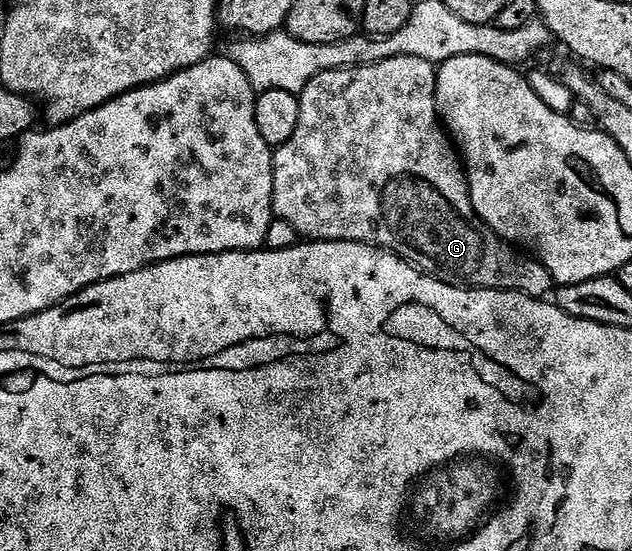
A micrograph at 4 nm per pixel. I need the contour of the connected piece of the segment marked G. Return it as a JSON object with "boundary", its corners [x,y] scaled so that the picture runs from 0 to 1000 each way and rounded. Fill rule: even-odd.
{"boundary":[[[619,103],[612,111],[600,111],[579,122],[544,122],[535,129],[505,132],[491,147],[486,162],[476,165],[473,178],[476,196],[473,198],[473,227],[467,227],[467,243],[460,249],[460,256],[454,256],[446,267],[437,269],[432,278],[432,388],[437,396],[454,401],[454,408],[460,408],[460,416],[467,416],[478,436],[506,437],[511,441],[582,441],[611,456],[620,456],[625,463],[633,463],[641,475],[653,479],[661,492],[684,499],[687,506],[698,506],[704,514],[714,514],[720,521],[745,521],[763,528],[820,528],[823,535],[832,535],[842,543],[862,543],[867,537],[867,528],[870,526],[870,534],[877,526],[878,515],[872,495],[851,470],[839,466],[829,454],[813,448],[810,441],[801,441],[799,436],[791,434],[752,387],[752,379],[745,372],[742,319],[733,301],[731,283],[726,279],[718,254],[707,243],[691,205],[691,122],[687,116],[676,111],[663,111],[663,103]]]}

